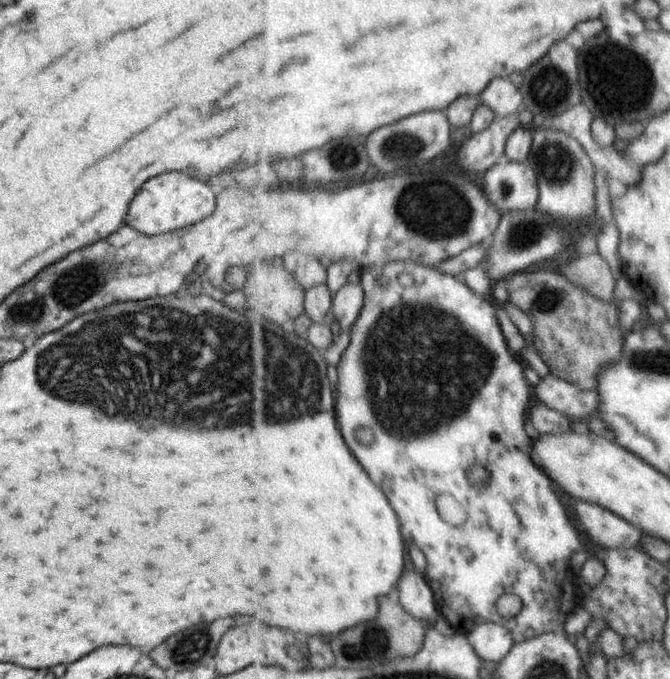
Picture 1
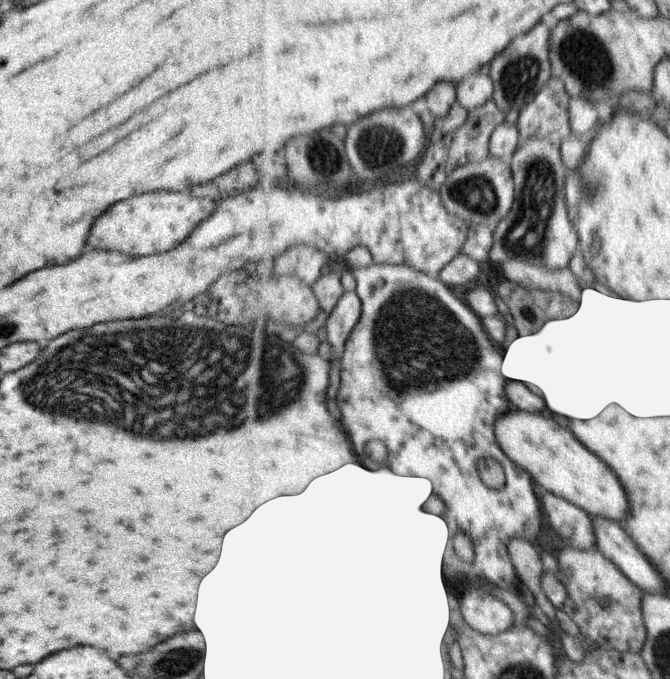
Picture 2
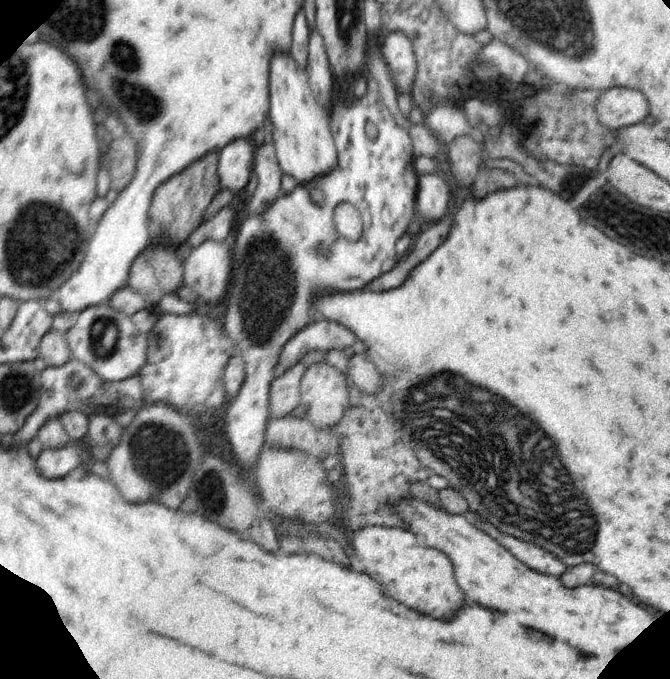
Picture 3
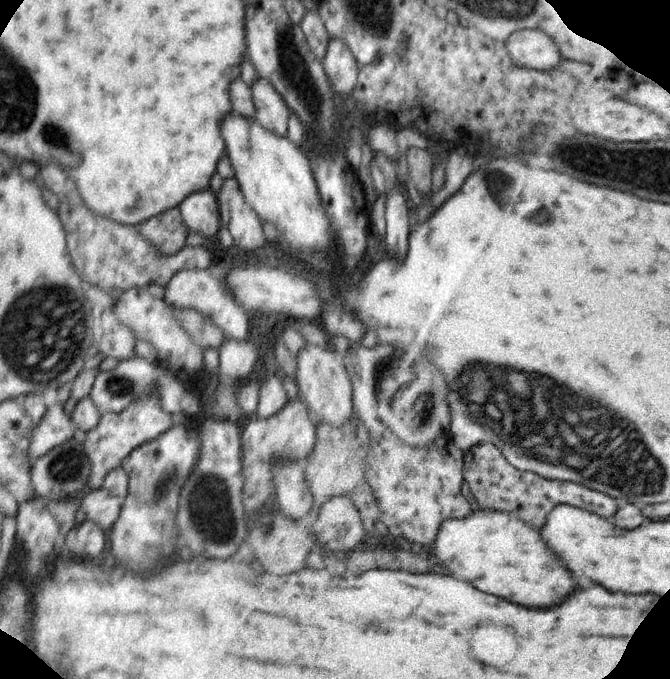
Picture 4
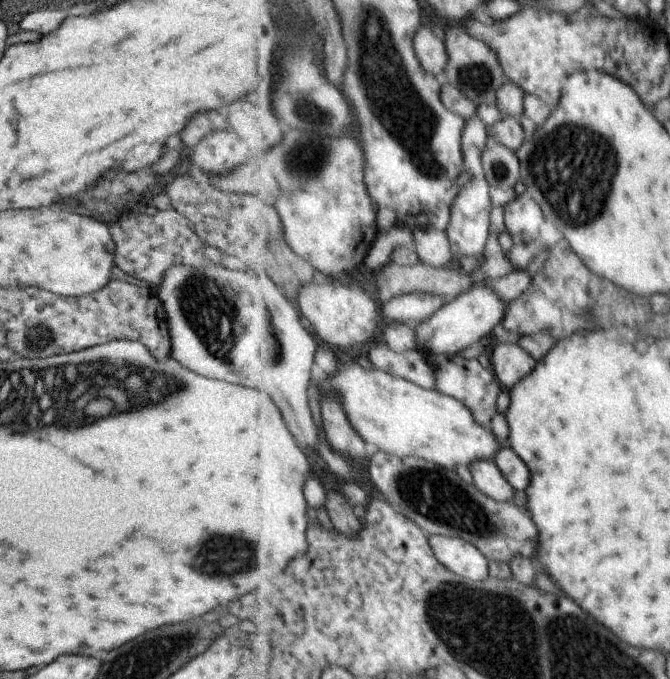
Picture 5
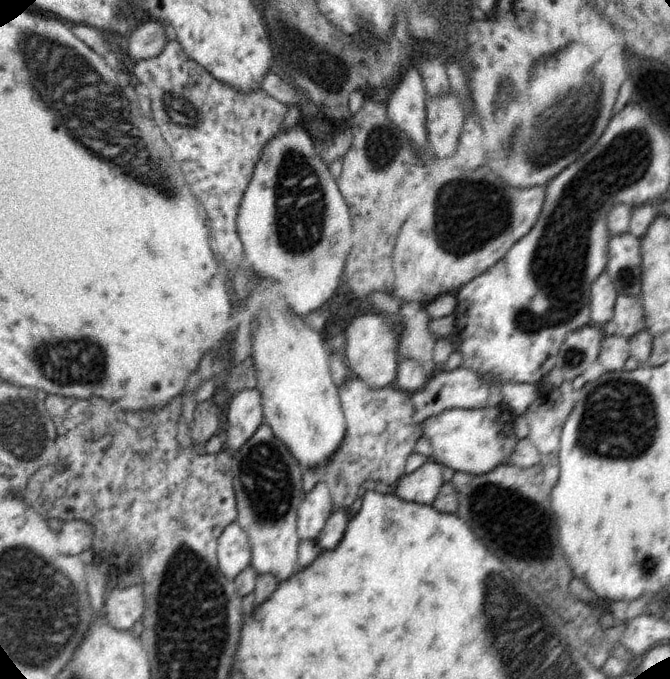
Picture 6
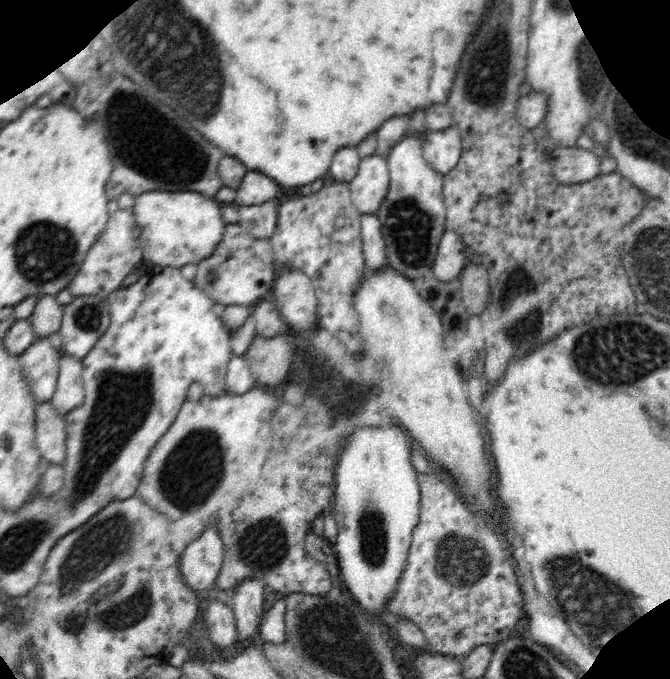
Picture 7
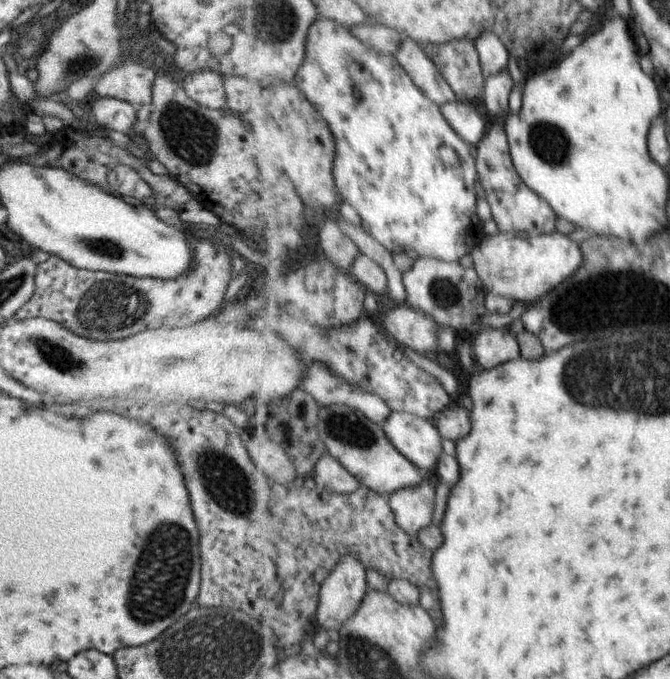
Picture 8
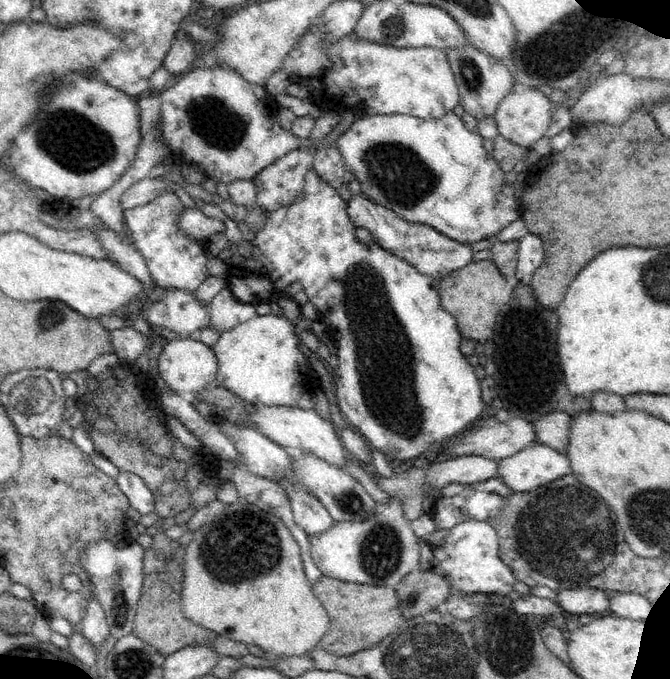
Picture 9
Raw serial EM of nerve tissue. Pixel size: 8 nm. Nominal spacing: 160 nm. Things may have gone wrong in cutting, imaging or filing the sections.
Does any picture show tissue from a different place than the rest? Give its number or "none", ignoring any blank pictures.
9

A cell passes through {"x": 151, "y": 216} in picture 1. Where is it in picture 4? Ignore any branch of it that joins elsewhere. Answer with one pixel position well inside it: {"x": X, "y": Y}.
{"x": 502, "y": 554}

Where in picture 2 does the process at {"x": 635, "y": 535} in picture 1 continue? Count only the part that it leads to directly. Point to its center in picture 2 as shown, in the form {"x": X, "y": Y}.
{"x": 573, "y": 526}

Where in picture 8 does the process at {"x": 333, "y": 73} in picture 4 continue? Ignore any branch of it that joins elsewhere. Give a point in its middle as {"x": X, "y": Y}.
{"x": 412, "y": 508}

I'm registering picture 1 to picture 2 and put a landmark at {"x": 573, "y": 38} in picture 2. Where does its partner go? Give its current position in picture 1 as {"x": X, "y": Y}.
{"x": 587, "y": 52}

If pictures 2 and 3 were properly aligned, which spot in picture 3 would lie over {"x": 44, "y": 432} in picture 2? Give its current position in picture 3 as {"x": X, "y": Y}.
{"x": 598, "y": 493}

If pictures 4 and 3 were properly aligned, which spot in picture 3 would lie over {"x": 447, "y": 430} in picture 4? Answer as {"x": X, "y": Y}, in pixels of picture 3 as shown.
{"x": 421, "y": 451}

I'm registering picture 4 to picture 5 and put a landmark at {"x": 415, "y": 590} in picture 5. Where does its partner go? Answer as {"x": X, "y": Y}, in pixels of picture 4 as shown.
{"x": 403, "y": 85}

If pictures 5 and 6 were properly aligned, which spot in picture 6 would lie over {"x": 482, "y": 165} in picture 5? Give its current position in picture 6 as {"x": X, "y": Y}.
{"x": 563, "y": 356}

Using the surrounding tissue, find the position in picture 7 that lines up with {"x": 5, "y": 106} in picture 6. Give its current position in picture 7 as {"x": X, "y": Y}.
{"x": 658, "y": 584}

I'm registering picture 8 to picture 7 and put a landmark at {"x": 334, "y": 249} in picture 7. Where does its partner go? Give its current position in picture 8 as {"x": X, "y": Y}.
{"x": 402, "y": 378}

